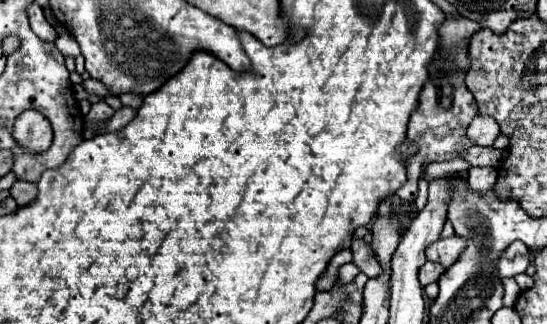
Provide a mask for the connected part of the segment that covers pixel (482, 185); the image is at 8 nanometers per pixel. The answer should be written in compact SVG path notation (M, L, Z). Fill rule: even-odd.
M471 167L469 169L469 185L479 191L479 193L487 193L489 189L493 189L495 181L497 181L497 169L495 167Z

